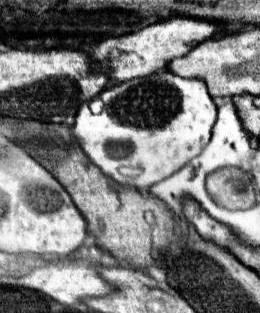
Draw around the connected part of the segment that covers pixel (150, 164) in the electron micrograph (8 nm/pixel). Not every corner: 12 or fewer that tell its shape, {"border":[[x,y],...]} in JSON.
{"border":[[170,71],[106,87],[72,133],[138,191],[210,141],[216,105]]}

